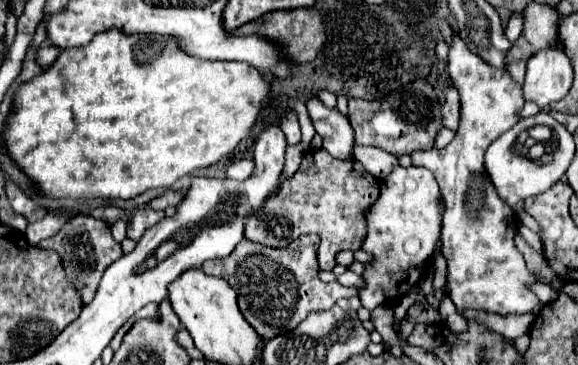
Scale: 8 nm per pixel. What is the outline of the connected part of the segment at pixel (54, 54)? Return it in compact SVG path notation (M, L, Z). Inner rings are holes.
M44 44L40 50L38 50L38 56L36 56L36 62L40 68L48 68L52 66L52 62L58 58L60 50L56 50L52 44Z

